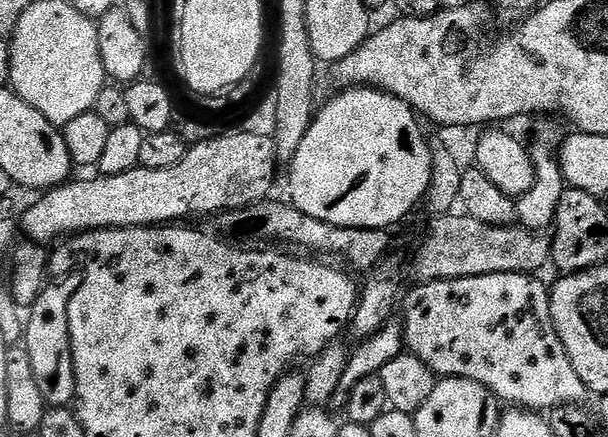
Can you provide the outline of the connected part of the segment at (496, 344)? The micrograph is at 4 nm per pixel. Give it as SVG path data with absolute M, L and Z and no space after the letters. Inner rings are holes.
M496 272L495 275L469 276L463 279L453 280L437 280L422 282L415 285L415 289L409 290L404 294L401 308L405 313L401 315L402 329L405 335L406 348L410 353L417 357L421 362L427 363L432 372L442 377L455 377L471 379L473 382L482 383L483 387L487 387L492 391L500 402L507 402L507 405L528 409L534 412L552 411L563 405L579 405L584 404L589 392L586 384L583 383L579 375L575 372L575 367L571 366L570 357L566 353L566 348L563 347L563 341L555 329L554 319L551 316L551 291L541 281L542 278L534 274L517 273L517 272Z

